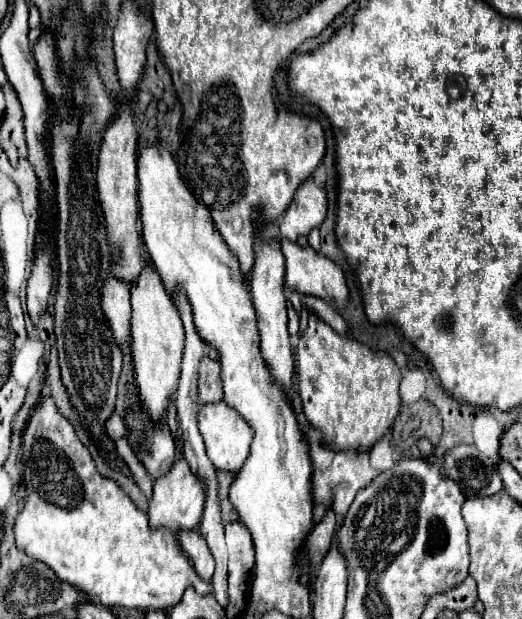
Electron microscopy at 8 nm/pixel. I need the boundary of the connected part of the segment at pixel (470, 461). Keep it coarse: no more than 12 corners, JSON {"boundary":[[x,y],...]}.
{"boundary":[[470,444],[448,450],[442,472],[466,498],[504,488],[498,462]]}

